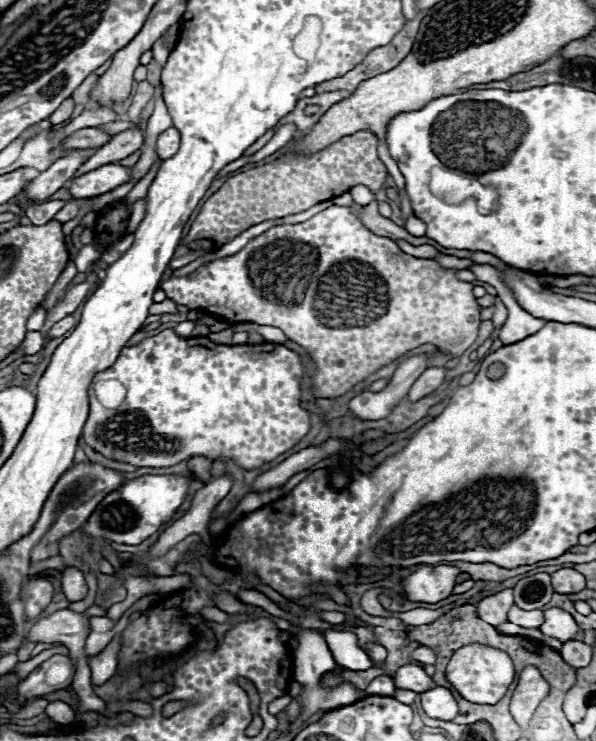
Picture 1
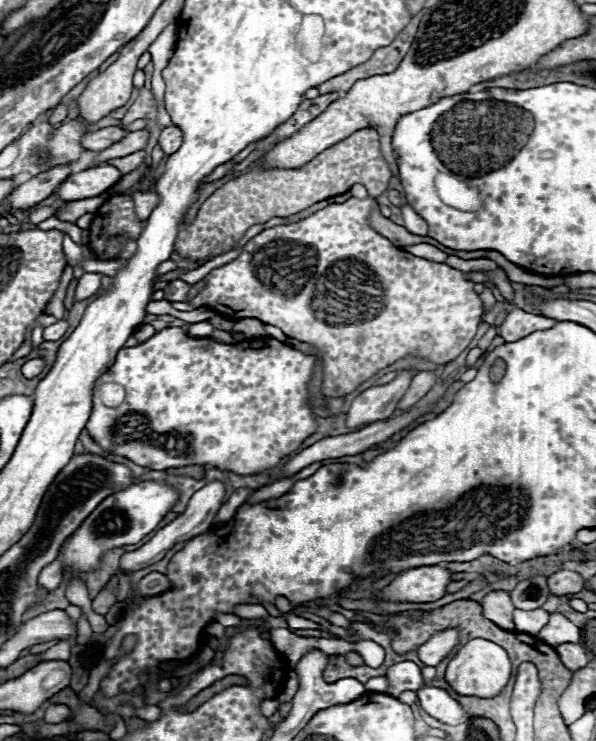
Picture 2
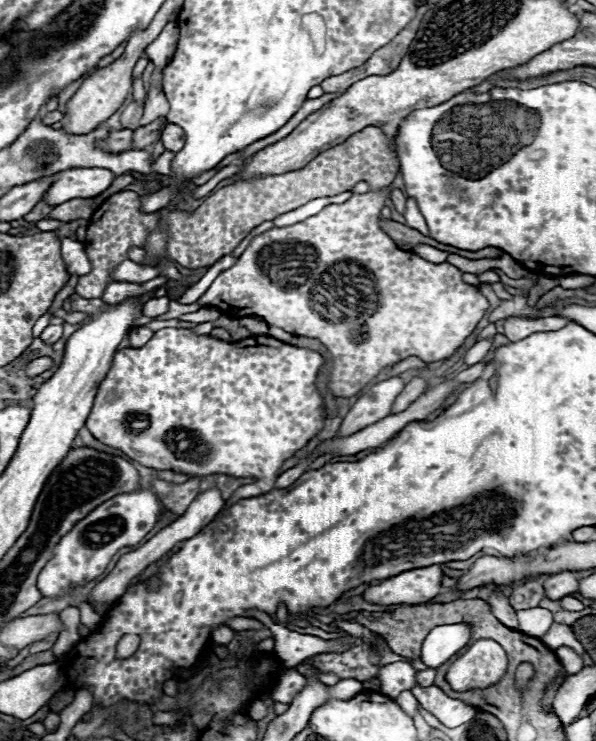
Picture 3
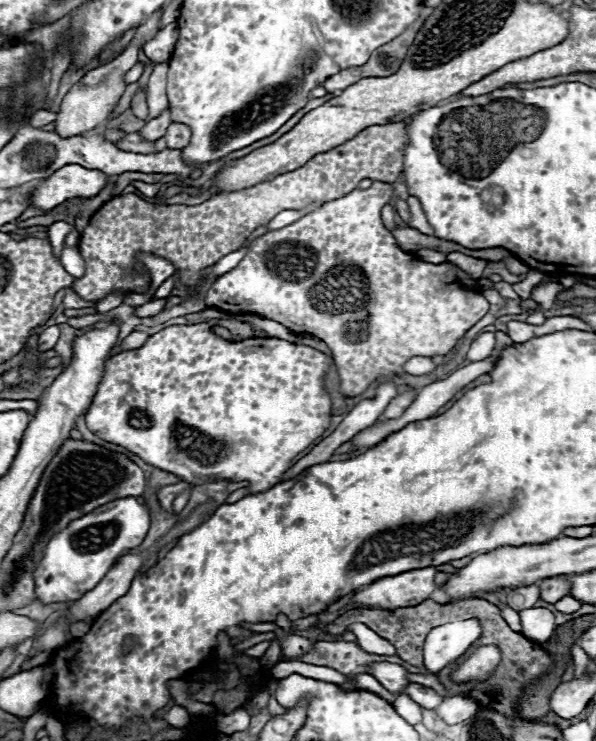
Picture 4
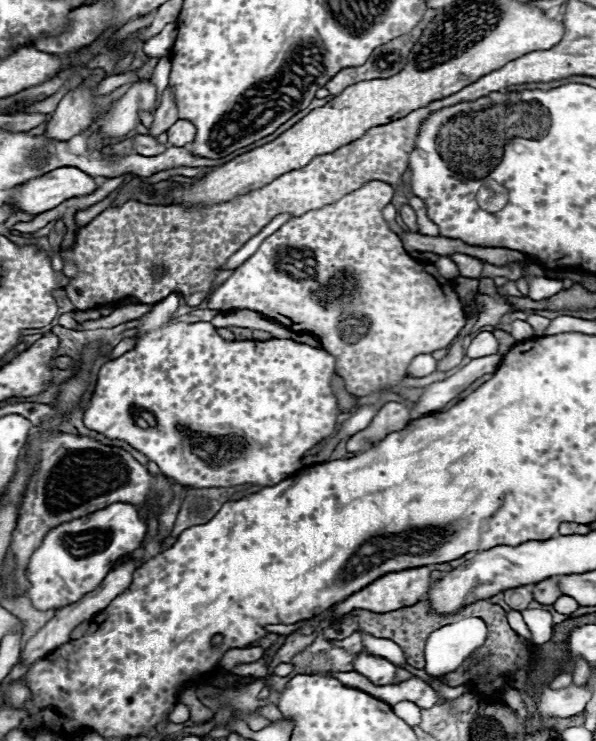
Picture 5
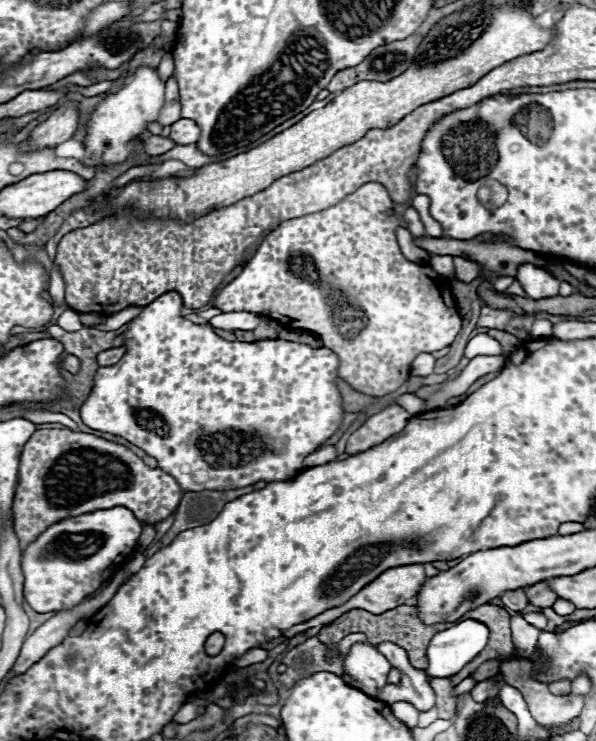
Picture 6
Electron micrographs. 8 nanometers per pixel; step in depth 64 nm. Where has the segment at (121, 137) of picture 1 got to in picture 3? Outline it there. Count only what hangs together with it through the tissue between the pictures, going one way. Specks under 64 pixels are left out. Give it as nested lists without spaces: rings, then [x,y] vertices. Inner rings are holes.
[[[152,122],[152,124],[148,124],[148,126],[144,126],[144,128],[136,128],[134,130],[134,136],[132,136],[132,142],[130,142],[130,150],[142,150],[142,148],[146,148],[148,144],[152,144],[154,140],[156,140],[156,134],[158,134],[158,126],[160,126],[162,122]]]

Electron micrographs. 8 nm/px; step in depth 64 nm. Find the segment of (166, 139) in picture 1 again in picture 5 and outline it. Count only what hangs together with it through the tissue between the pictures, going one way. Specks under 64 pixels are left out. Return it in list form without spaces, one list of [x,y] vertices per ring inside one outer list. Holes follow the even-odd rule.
[[[178,120],[168,128],[168,146],[188,146],[196,136],[194,124],[188,120]]]

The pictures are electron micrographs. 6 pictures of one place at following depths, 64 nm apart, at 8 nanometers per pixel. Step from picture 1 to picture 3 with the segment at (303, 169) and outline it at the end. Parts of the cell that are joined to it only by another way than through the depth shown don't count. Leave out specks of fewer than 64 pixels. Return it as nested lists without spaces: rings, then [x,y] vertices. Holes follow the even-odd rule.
[[[368,126],[352,134],[346,142],[324,150],[300,170],[252,180],[238,180],[216,190],[202,206],[194,210],[192,216],[182,210],[164,212],[162,216],[166,218],[168,226],[166,256],[191,269],[210,266],[218,258],[230,254],[258,224],[296,210],[310,200],[348,192],[358,182],[368,182],[370,190],[388,188],[398,174],[398,168],[398,156],[394,152],[394,146],[388,146],[384,132],[376,126]]]

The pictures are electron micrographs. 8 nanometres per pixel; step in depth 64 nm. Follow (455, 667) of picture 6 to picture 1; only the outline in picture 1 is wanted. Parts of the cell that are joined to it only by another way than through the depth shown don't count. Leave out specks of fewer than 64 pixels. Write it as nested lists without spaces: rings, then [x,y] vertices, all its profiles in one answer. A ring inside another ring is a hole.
[[[426,646],[416,648],[410,656],[412,656],[412,660],[418,660],[418,662],[422,662],[422,664],[434,664],[434,662],[436,662],[436,652],[432,652],[432,650],[426,648]]]

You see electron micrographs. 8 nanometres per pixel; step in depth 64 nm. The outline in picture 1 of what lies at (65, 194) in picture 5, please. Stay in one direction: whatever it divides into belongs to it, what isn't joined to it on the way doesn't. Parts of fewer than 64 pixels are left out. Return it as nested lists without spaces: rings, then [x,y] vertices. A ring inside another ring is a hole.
[[[106,164],[72,180],[70,192],[74,194],[74,198],[94,198],[130,180],[132,180],[132,168],[126,168],[120,164]]]

